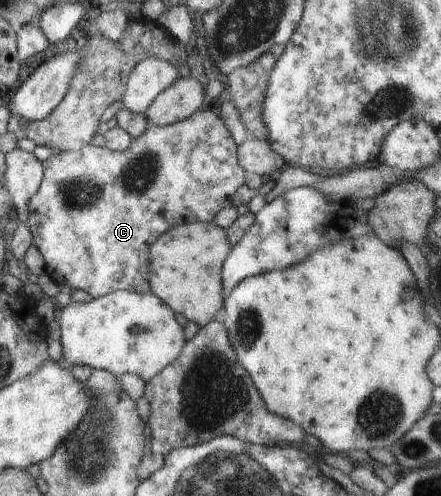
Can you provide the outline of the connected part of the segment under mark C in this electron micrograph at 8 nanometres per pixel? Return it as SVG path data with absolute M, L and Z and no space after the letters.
M197 111L171 125L160 126L149 123L145 131L131 141L131 145L122 152L93 144L84 145L81 149L68 152L54 153L47 161L42 162L44 174L39 189L31 196L28 203L29 217L26 226L29 228L36 245L47 263L47 274L58 283L65 282L72 289L89 292L91 297L107 295L114 291L127 290L130 292L145 293L151 291L149 280L149 257L150 247L169 228L183 225L187 222L211 222L214 217L224 208L231 205L231 199L235 191L245 184L245 170L239 165L237 145L225 127L223 120L213 111Z

